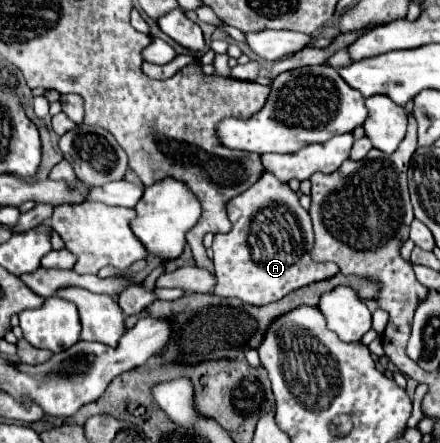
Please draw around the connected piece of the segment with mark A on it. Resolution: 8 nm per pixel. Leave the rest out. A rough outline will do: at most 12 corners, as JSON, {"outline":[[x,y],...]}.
{"outline":[[263,174],[215,234],[217,296],[263,306],[339,272]]}

